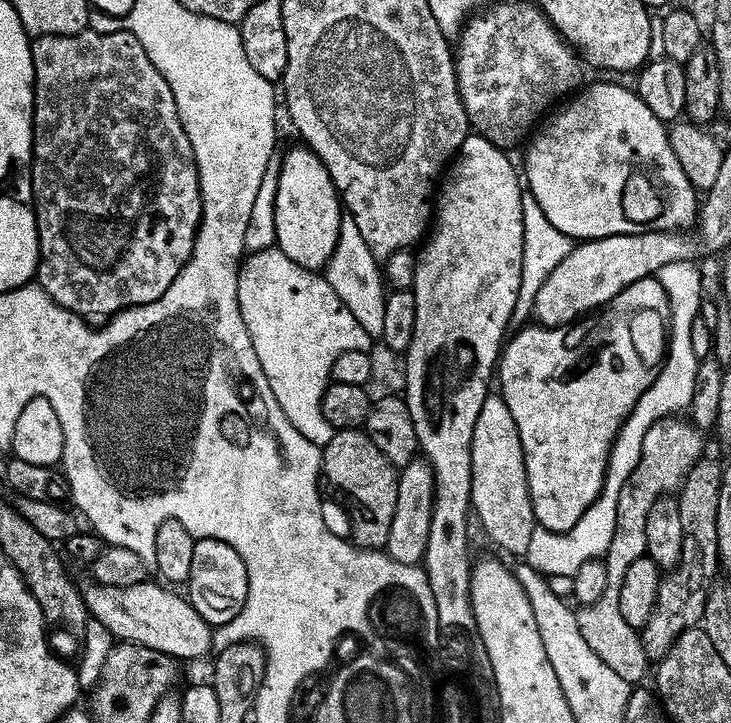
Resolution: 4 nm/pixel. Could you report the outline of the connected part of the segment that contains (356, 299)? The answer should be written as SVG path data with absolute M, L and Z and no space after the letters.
M347 214L340 217L340 237L334 254L326 265L326 278L334 294L338 294L338 298L350 310L350 314L358 318L362 330L366 330L370 337L379 338L382 334L386 285L376 256L370 254L370 246L366 246L354 218Z

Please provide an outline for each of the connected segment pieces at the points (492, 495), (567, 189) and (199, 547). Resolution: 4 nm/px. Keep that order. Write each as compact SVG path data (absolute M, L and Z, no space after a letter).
M490 394L478 410L478 422L474 422L474 442L472 443L474 471L472 474L471 511L480 519L484 532L504 552L516 558L523 558L530 546L530 534L538 527L524 465L522 442L514 426L514 414L506 406L504 397Z
M592 84L589 88L584 86L563 107L556 111L553 111L547 117L547 120L549 119L548 125L532 141L530 141L531 139L527 141L527 144L529 143L528 153L524 156L522 176L526 181L527 191L532 192L538 202L538 206L542 206L542 214L546 214L546 218L550 218L550 223L553 226L558 226L558 230L562 230L562 234L572 237L573 241L583 242L585 240L606 238L614 234L676 232L677 230L691 229L688 228L691 224L693 227L694 221L698 216L697 189L693 188L690 180L686 178L686 170L682 170L682 165L678 163L678 158L674 158L674 150L670 146L670 138L668 137L668 128L665 121L657 118L654 110L650 110L650 106L646 106L646 102L642 102L642 98L635 90L631 87L623 88L620 84Z
M206 538L197 539L194 546L194 556L191 559L190 572L186 581L186 597L211 626L219 626L230 622L238 610L246 602L248 593L248 575L242 558L238 558L238 550L234 546L226 546L226 542Z

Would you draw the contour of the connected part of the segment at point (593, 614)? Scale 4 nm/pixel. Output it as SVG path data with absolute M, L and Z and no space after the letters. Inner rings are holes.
M679 415L665 416L663 420L654 422L650 430L642 438L642 454L638 466L626 478L626 486L622 486L622 494L618 494L618 510L614 522L614 538L610 538L608 555L603 557L606 566L606 590L602 590L602 598L593 604L585 604L576 612L578 630L582 630L582 638L622 678L629 686L641 683L644 675L649 675L650 661L646 654L637 629L622 618L622 610L618 607L618 590L622 590L622 578L626 569L634 563L634 558L646 555L646 514L650 514L650 506L658 502L660 496L675 493L683 484L686 474L697 460L705 455L705 433Z

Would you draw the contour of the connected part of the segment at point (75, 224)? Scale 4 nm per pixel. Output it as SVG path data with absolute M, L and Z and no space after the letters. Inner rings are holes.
M85 30L78 34L37 36L32 40L32 65L32 207L36 210L36 229L40 239L40 260L36 264L35 283L46 290L46 294L50 294L58 306L85 318L111 318L125 308L136 308L162 298L162 294L170 290L170 282L178 278L192 256L202 214L202 194L194 150L178 118L178 106L166 78L162 78L154 62L150 62L146 50L142 50L142 42L138 42L138 38L134 38L134 34L127 30Z

